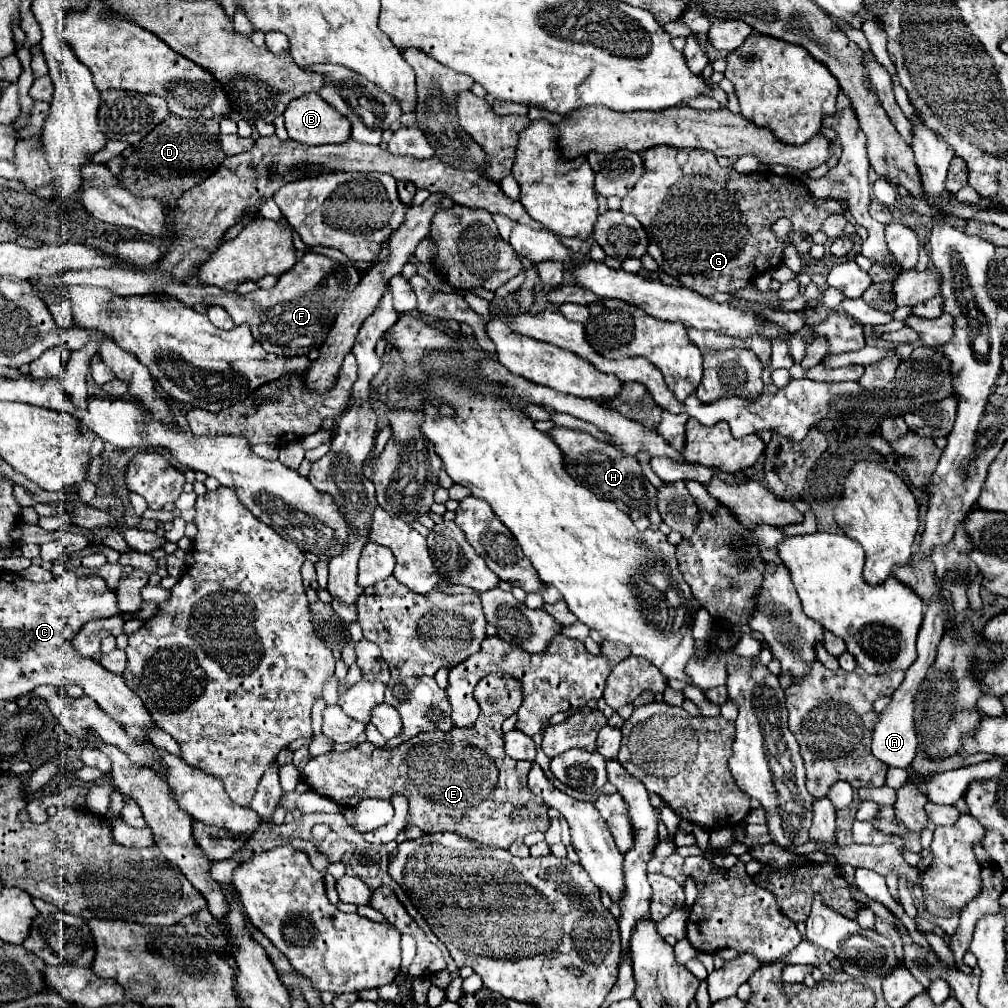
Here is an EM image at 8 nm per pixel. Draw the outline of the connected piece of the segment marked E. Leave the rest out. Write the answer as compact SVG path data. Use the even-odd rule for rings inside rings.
M495 671L489 673L489 677L479 679L475 687L475 698L479 703L480 713L475 721L467 729L467 741L461 737L459 729L455 727L449 733L425 733L425 737L413 737L411 741L395 747L395 749L379 749L371 743L361 743L349 751L337 753L325 753L321 757L311 757L303 771L301 779L313 787L323 797L331 797L335 803L343 805L343 801L353 807L359 801L367 797L377 797L377 799L389 799L393 793L401 793L409 797L409 817L407 823L417 825L423 833L435 833L435 831L453 831L457 835L469 837L477 843L491 845L491 847L501 847L509 849L513 841L521 841L529 831L547 831L549 829L549 815L547 815L547 805L543 803L541 797L533 795L527 787L527 773L531 769L531 763L527 761L515 761L511 757L505 757L501 753L501 721L505 721L511 713L519 709L523 703L523 693L521 693L521 683L505 671ZM471 749L471 761L467 765L455 763L457 755L469 755Z

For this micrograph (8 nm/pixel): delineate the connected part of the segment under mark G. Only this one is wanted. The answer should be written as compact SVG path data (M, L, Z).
M651 147L643 153L645 175L637 181L631 193L621 201L621 211L639 219L647 229L649 247L647 253L657 265L675 277L683 287L695 289L705 297L715 293L735 295L739 289L751 285L755 277L771 271L783 263L783 251L791 245L791 235L779 239L771 235L771 225L787 217L791 221L791 233L813 235L821 229L823 221L833 213L845 213L845 207L837 201L819 201L805 187L805 183L791 175L775 175L771 171L735 173L717 163L715 155L707 149L675 149L675 147Z

